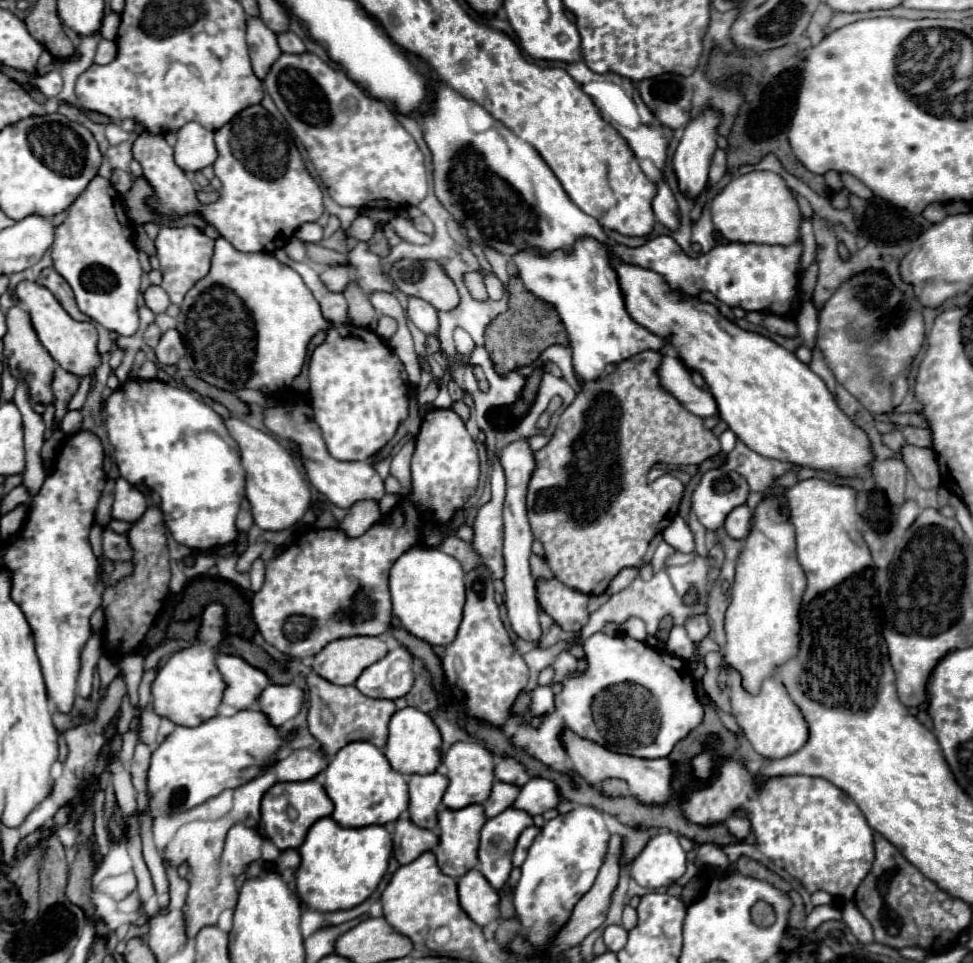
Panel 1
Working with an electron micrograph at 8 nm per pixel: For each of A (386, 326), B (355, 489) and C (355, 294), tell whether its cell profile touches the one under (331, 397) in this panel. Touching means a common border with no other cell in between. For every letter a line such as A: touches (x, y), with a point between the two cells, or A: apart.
A: touches (379, 336)
B: touches (329, 451)
C: touches (350, 318)

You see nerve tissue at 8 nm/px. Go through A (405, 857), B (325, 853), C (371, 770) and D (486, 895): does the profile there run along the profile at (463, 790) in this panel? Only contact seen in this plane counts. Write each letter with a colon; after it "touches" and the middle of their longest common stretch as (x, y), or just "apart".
A: apart
B: apart
C: apart
D: apart

